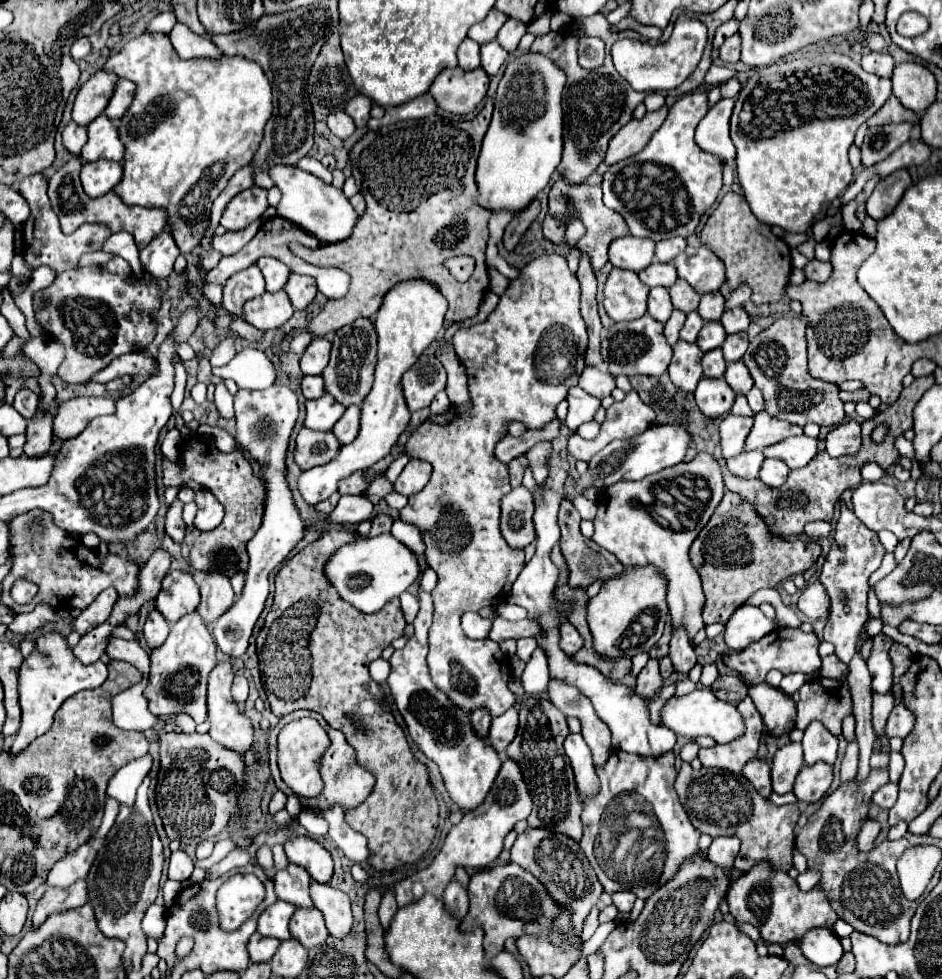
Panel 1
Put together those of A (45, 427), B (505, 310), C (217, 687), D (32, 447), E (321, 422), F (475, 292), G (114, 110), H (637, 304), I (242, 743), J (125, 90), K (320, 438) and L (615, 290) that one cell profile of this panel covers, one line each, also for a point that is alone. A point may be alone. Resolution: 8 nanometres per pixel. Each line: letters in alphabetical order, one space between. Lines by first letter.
A D
B
C I
E
F
G J
H L
K

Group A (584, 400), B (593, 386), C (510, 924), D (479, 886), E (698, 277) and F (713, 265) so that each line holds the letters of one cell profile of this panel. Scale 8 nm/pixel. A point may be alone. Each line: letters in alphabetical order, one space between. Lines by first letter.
A
B
C D
E F

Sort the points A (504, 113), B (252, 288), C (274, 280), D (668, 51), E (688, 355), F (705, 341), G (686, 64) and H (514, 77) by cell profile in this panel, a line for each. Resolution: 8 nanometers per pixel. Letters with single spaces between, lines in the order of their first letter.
A H
B
C
D G
E
F

